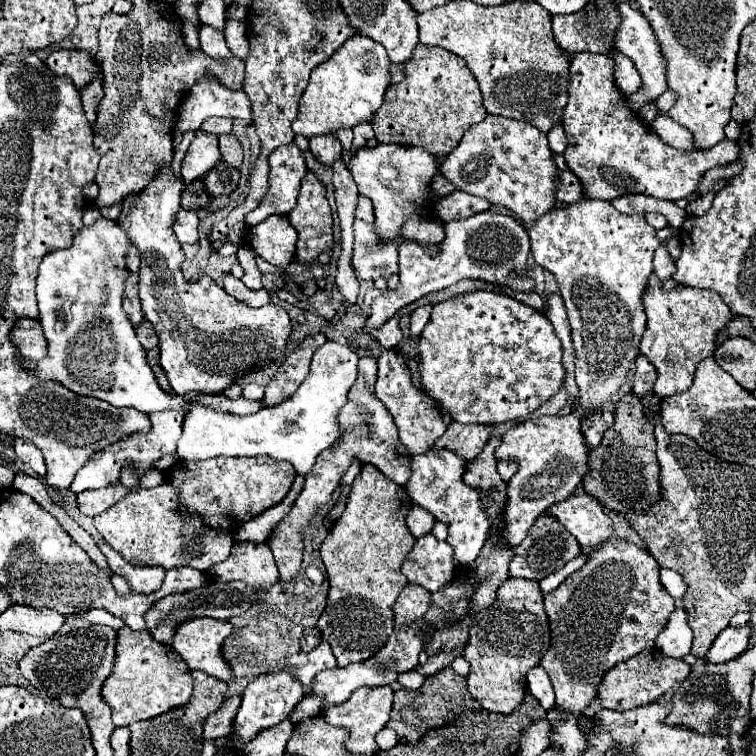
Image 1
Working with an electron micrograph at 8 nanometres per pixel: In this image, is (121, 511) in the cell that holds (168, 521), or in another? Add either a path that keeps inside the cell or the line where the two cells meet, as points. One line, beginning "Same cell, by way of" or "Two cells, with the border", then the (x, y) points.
Same cell, by way of (142, 522)

